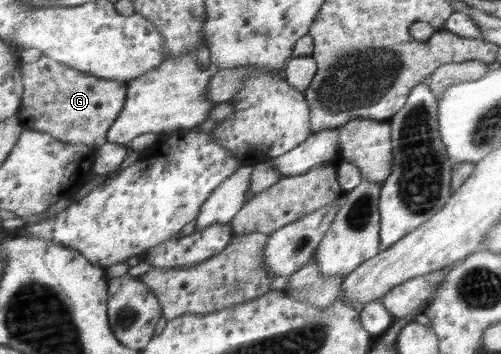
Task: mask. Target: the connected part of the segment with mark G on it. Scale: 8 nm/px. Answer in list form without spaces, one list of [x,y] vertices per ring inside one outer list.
[[[42,55],[35,62],[24,65],[23,78],[25,94],[23,107],[18,114],[25,129],[48,132],[59,140],[78,144],[85,143],[98,149],[109,142],[110,130],[126,105],[128,85],[89,74],[46,55]]]

